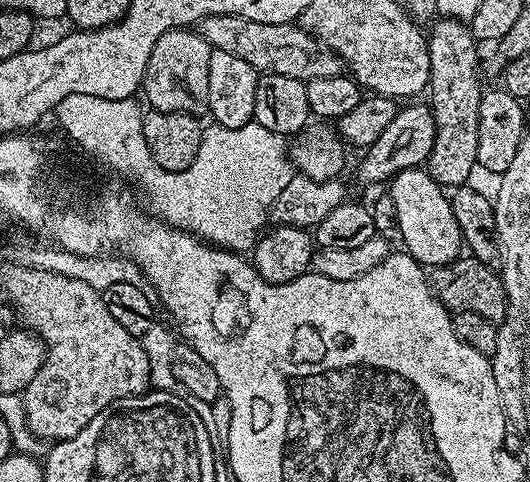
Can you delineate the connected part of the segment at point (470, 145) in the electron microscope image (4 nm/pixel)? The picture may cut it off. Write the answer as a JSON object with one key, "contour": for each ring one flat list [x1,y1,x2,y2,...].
{"contour":[[439,17,434,20,435,28,429,31,427,48,429,49,429,65,431,66,431,81,429,84,429,106,435,118,436,135,432,152,429,153,425,169,444,189,462,187,468,182,471,170,476,170,477,164,477,125,481,113,481,97,485,90,484,84,479,84,479,51,477,40,471,33,471,28,462,19]]}

